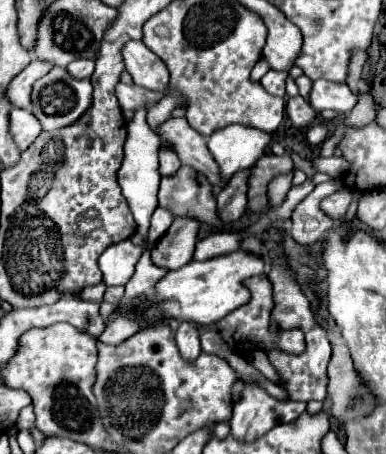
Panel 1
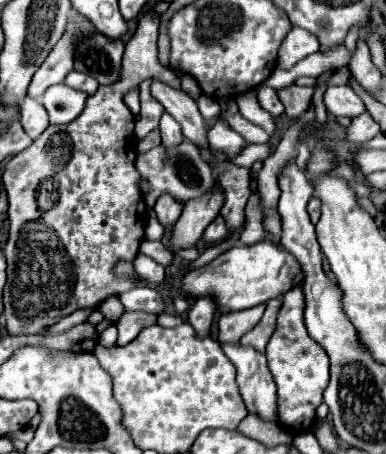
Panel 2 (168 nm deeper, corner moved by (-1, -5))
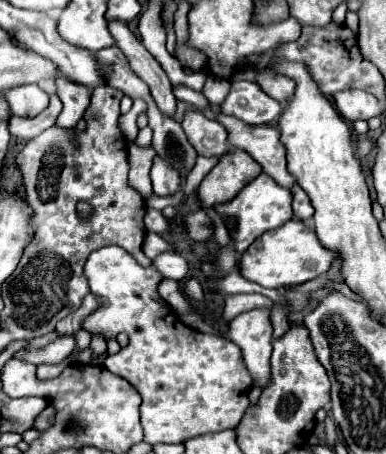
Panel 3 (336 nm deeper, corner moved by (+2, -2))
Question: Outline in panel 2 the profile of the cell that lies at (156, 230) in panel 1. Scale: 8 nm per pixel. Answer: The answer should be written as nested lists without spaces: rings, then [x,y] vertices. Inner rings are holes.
[[[164,193],[164,195],[160,195],[160,197],[156,199],[154,211],[156,211],[156,215],[158,215],[158,221],[166,227],[166,225],[174,223],[174,221],[180,217],[182,207],[184,207],[184,205],[182,205],[178,199],[174,199],[172,195]]]

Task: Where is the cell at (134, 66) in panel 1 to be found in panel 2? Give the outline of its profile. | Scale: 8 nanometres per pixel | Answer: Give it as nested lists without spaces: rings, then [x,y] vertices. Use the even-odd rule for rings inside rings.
[[[152,81],[152,97],[164,105],[164,109],[180,123],[186,139],[196,143],[198,147],[208,147],[208,121],[200,115],[196,101],[184,91],[172,89],[162,81]]]

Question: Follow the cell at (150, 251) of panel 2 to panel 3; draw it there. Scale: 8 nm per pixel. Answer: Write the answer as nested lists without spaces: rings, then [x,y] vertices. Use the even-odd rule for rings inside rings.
[[[171,250],[161,252],[161,254],[153,260],[153,266],[155,266],[165,278],[173,278],[173,280],[183,280],[185,274],[189,272],[187,262],[185,262],[179,254],[175,254],[175,252],[171,252]]]

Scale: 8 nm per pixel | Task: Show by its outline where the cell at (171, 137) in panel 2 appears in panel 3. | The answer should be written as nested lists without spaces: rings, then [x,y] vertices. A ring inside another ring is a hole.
[[[107,20],[107,28],[115,40],[115,46],[121,46],[121,52],[125,52],[125,58],[133,66],[133,72],[151,88],[151,96],[157,108],[161,108],[165,116],[175,118],[177,98],[173,96],[171,82],[161,64],[147,52],[147,48],[135,38],[123,20]]]

